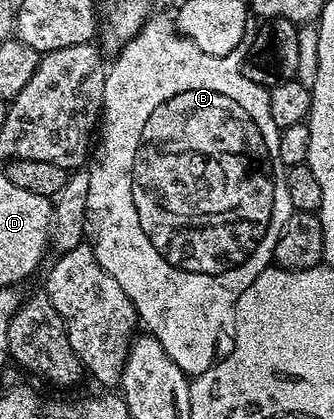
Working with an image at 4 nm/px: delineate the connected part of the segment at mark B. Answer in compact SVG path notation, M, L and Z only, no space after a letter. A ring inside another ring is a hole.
M151 17L142 25L141 33L145 34L170 34L163 42L142 42L143 40L134 40L125 48L117 51L113 55L114 63L109 63L106 71L106 79L104 80L104 96L102 104L102 113L100 117L100 134L102 139L97 139L96 145L92 150L92 161L89 163L88 169L90 179L88 180L88 196L86 197L86 238L88 245L93 248L94 255L98 263L105 268L108 276L112 276L112 280L116 280L116 284L120 284L120 288L124 288L124 292L128 296L128 300L134 304L134 310L138 313L138 321L156 340L160 340L160 344L164 348L164 352L168 352L168 356L172 356L172 360L176 360L176 364L188 376L197 376L203 374L208 368L212 368L215 362L219 361L220 356L230 353L234 346L234 309L240 300L240 296L244 292L244 288L248 288L248 284L252 284L252 280L256 280L256 276L260 276L260 272L264 272L275 261L274 249L276 248L277 237L280 236L281 229L285 226L291 213L295 211L293 204L288 200L288 184L286 183L287 167L283 166L280 160L280 140L278 139L279 128L276 120L272 120L272 112L268 112L268 96L269 89L260 84L256 84L252 80L248 80L240 69L237 61L231 60L229 57L217 58L210 54L206 54L200 50L191 38L182 37L181 34L175 32L175 23L168 17L157 18Z

